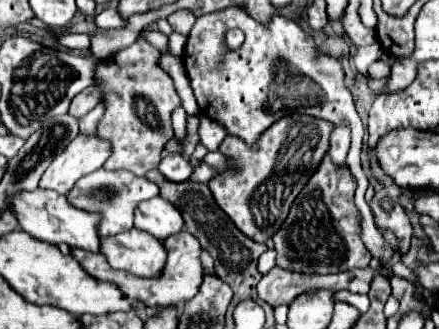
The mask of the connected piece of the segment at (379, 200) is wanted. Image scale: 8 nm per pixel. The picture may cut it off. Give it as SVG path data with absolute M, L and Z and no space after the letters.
M371 161L373 173L375 177L385 183L385 187L381 191L375 193L375 197L371 199L369 207L373 211L373 219L375 219L375 227L385 231L393 231L393 235L399 239L399 247L397 253L405 255L411 247L411 237L413 237L413 229L409 223L409 217L405 213L405 209L399 205L397 197L401 195L401 189L397 185L393 185L393 181L379 169L377 161Z

